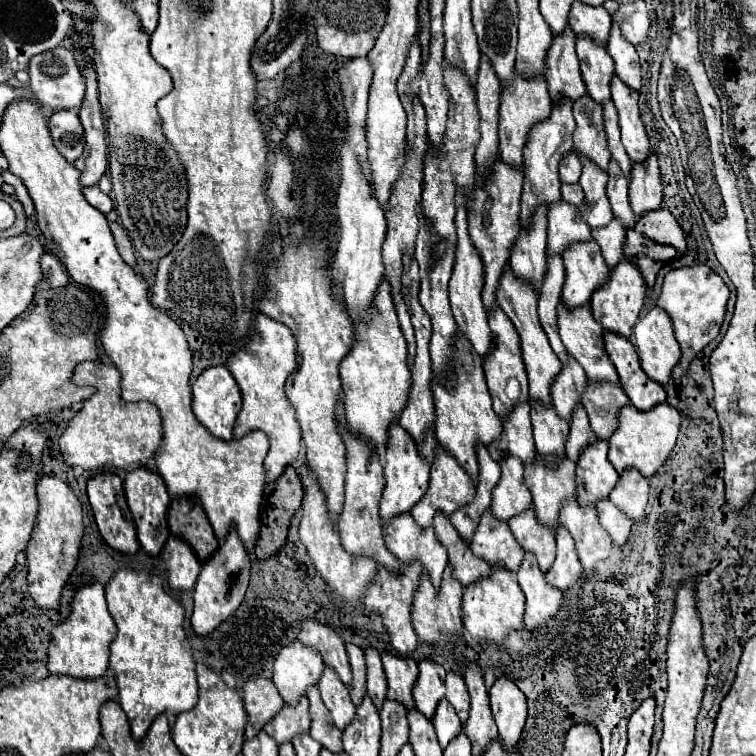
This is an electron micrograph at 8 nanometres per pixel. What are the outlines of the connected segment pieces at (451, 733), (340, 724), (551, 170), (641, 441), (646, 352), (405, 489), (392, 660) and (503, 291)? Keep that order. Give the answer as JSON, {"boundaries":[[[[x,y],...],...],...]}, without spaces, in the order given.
{"boundaries":[[[[445,698],[439,700],[431,722],[435,726],[435,732],[437,732],[441,748],[445,748],[449,744],[449,740],[453,740],[461,732],[461,726],[463,726],[459,716],[455,714],[455,708]]],[[[325,666],[317,686],[321,690],[321,700],[329,708],[335,726],[343,730],[351,722],[351,718],[355,716],[355,706],[349,698],[347,686],[339,680],[337,672],[331,670],[329,666]]],[[[565,100],[565,102],[559,102],[559,104],[553,104],[553,110],[549,114],[547,120],[543,122],[537,122],[533,128],[531,128],[531,134],[527,136],[527,144],[523,148],[523,162],[525,162],[525,168],[523,168],[523,206],[521,206],[521,224],[527,226],[529,220],[531,220],[531,214],[535,212],[535,208],[545,202],[545,204],[551,204],[555,200],[561,200],[561,180],[559,180],[559,174],[557,174],[557,166],[559,166],[559,160],[567,154],[573,152],[573,130],[575,130],[575,120],[573,120],[573,114],[571,114],[571,106],[573,102],[571,100]]],[[[667,402],[657,404],[651,410],[637,410],[635,406],[623,406],[619,410],[619,426],[609,438],[609,462],[621,474],[627,466],[635,466],[643,476],[655,474],[655,470],[667,460],[679,434],[679,412]]],[[[655,306],[635,324],[635,348],[639,352],[643,372],[659,384],[667,384],[673,366],[681,358],[679,342],[673,334],[669,314]]],[[[397,420],[391,422],[389,432],[387,432],[387,444],[385,444],[385,490],[381,498],[381,518],[383,522],[389,522],[393,516],[409,512],[415,502],[419,502],[429,486],[429,462],[423,460],[417,442],[403,430]]],[[[381,652],[383,670],[387,676],[387,698],[403,702],[407,708],[413,708],[413,684],[417,680],[417,662],[407,656],[395,656]]],[[[507,264],[503,270],[503,276],[499,278],[499,286],[497,286],[497,304],[503,308],[503,312],[509,316],[509,320],[513,322],[513,326],[517,328],[519,336],[521,336],[521,356],[527,368],[527,376],[529,376],[529,396],[533,400],[541,400],[543,404],[551,402],[549,396],[549,386],[553,382],[553,378],[559,374],[561,370],[561,362],[559,358],[553,354],[549,340],[539,324],[539,316],[537,316],[537,292],[533,286],[529,286],[527,282],[523,282],[521,278],[517,278],[511,270],[511,266]]]]}

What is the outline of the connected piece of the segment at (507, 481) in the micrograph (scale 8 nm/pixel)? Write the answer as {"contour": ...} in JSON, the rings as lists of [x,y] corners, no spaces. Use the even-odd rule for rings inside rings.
{"contour":[[[515,456],[499,458],[499,466],[503,474],[501,474],[501,482],[493,488],[491,510],[501,520],[509,520],[515,514],[521,514],[523,510],[527,510],[533,498],[525,486],[523,462],[519,462],[519,458]]]}

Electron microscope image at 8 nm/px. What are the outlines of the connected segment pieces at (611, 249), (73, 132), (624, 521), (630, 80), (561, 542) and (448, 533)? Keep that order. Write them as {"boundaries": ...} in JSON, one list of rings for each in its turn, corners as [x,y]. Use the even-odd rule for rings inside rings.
{"boundaries":[[[[613,218],[607,226],[599,230],[591,230],[591,236],[601,246],[603,258],[609,268],[617,266],[623,258],[623,242],[625,242],[625,228],[619,218]]],[[[59,110],[49,116],[49,130],[55,148],[69,160],[75,162],[83,154],[85,138],[83,126],[75,110]]],[[[601,498],[597,502],[597,510],[599,510],[599,520],[601,520],[603,528],[613,538],[613,544],[623,546],[627,542],[627,538],[629,538],[633,520],[627,518],[609,498]]],[[[615,22],[611,26],[611,34],[607,40],[607,52],[611,54],[611,58],[615,62],[615,74],[623,82],[627,82],[627,86],[631,86],[633,90],[639,90],[641,88],[639,56],[635,52],[635,46],[631,46],[631,42],[627,42],[621,36],[621,30]]],[[[559,526],[557,530],[557,556],[551,568],[547,570],[545,578],[549,584],[553,584],[559,590],[567,590],[571,584],[575,584],[583,574],[583,566],[575,552],[575,542],[565,526]]],[[[441,512],[435,514],[433,528],[435,528],[435,534],[439,536],[439,540],[445,544],[445,548],[449,552],[449,564],[455,568],[453,570],[455,578],[463,586],[469,586],[471,582],[475,582],[481,576],[487,576],[491,572],[491,566],[487,566],[487,562],[483,558],[477,558],[471,552],[467,542],[459,536],[455,526],[451,524],[449,516],[445,516]]]]}

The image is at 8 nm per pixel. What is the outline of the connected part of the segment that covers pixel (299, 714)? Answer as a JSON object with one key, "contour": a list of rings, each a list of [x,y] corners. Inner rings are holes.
{"contour":[[[301,696],[297,706],[289,706],[285,704],[279,714],[275,714],[265,726],[263,730],[277,742],[291,742],[291,738],[295,734],[303,734],[309,732],[311,726],[311,716],[309,716],[309,702],[305,696]]]}

